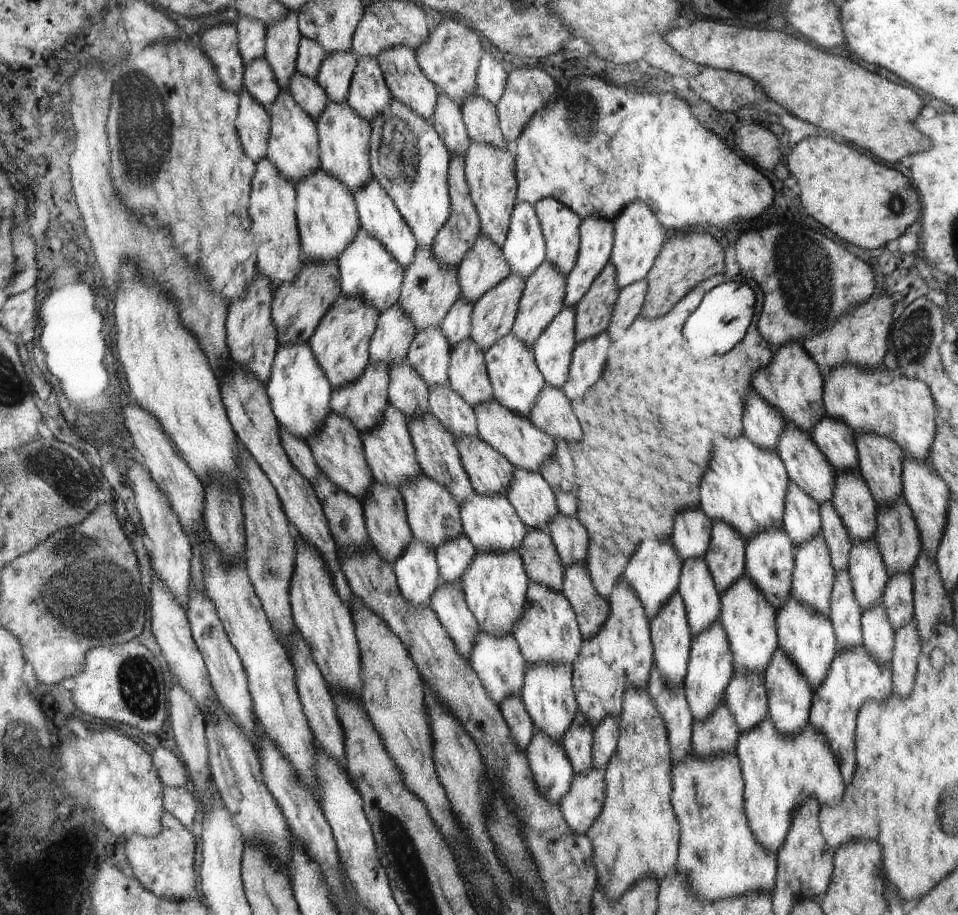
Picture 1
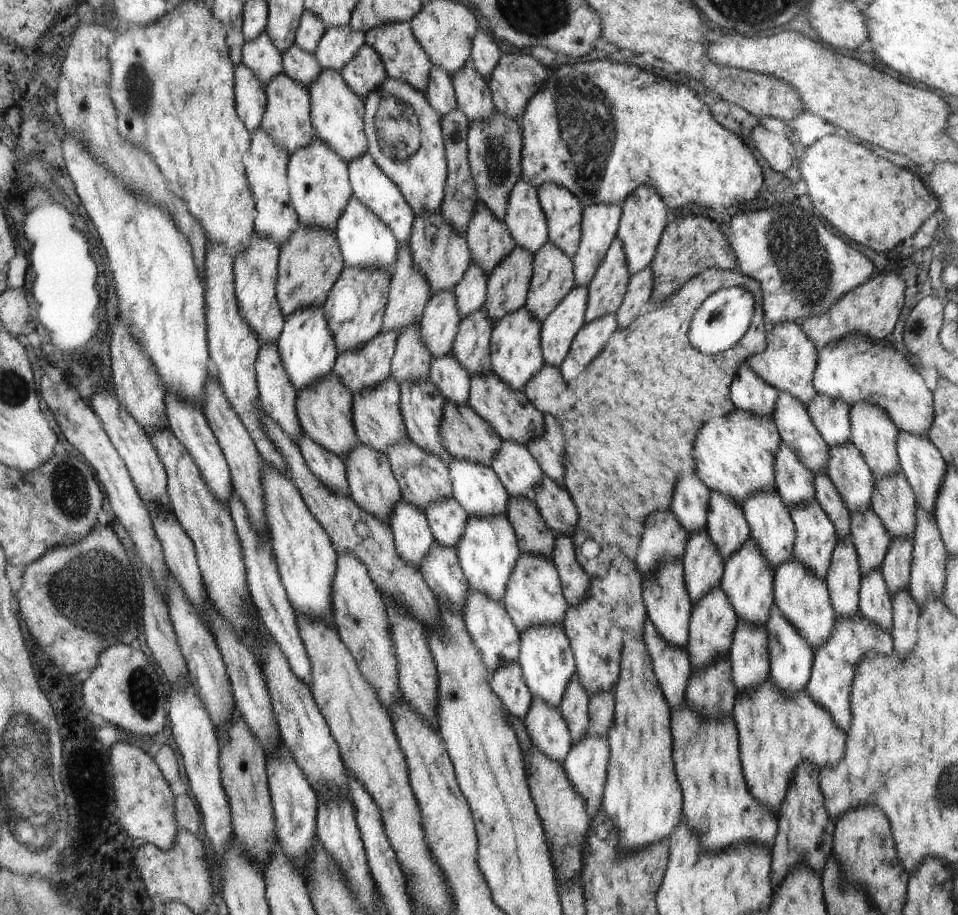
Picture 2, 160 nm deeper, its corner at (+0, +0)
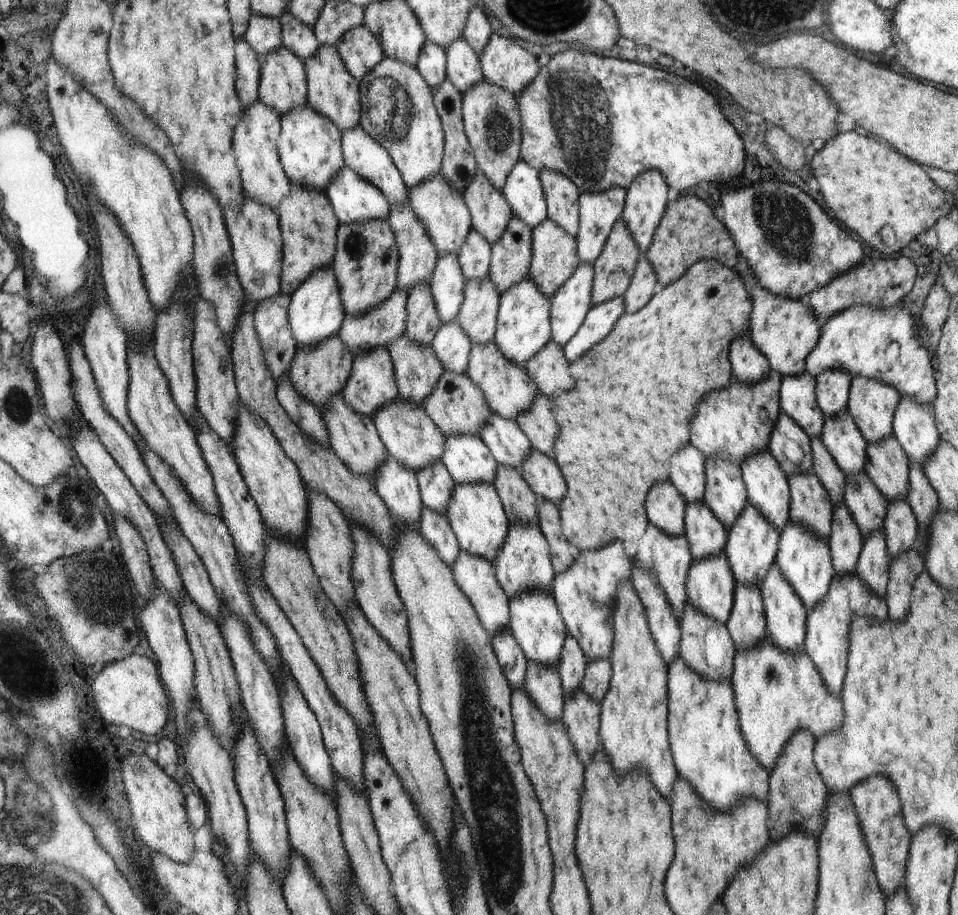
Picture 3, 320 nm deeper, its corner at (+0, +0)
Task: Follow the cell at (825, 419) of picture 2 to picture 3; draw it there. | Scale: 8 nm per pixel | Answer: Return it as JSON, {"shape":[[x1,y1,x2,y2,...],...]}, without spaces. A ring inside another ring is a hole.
{"shape":[[844,369,824,371,815,376,816,398,822,412,828,416,840,415,850,404,852,376]]}

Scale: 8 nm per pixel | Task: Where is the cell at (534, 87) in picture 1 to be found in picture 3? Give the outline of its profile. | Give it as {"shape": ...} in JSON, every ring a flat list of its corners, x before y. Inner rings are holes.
{"shape":[[492,33,488,42,479,54,483,78,513,95,522,94,539,74,534,56,505,35]]}

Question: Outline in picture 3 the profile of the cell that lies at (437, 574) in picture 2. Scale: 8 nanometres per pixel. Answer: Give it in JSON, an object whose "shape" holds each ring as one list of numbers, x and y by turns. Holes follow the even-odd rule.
{"shape":[[424,505,419,518,421,535,437,550,440,556,452,566,461,551,456,535,448,522,447,515]]}

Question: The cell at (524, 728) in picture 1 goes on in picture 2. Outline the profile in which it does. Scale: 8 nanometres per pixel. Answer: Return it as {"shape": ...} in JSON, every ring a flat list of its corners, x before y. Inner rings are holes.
{"shape":[[506,661,490,676,491,688,503,701,506,712,520,720,526,716,532,694,524,682,519,661]]}

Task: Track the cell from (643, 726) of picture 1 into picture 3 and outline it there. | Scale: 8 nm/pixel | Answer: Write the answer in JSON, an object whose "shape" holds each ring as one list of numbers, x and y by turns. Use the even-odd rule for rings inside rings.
{"shape":[[631,579,618,584,613,612,613,643,610,656,611,681,600,702,600,742,618,772,646,766,660,794,670,794,676,780,668,728,666,728,667,665,651,633,650,621]]}

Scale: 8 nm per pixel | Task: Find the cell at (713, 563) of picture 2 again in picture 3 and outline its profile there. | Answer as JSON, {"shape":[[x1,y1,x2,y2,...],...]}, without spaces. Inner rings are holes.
{"shape":[[702,500,699,503,687,503,685,537,693,558,707,559,710,555,720,555,726,550,730,533]]}

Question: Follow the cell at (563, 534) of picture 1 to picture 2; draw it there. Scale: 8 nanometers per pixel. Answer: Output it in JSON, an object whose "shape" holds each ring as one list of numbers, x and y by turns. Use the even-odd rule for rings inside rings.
{"shape":[[544,475,535,488,532,500,552,532,572,538,576,536,578,514,566,488]]}

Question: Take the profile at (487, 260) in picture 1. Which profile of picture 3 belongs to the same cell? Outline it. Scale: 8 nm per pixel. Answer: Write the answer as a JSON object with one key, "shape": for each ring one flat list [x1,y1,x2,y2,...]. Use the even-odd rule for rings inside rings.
{"shape":[[477,168,476,176,463,192,471,211,471,224,492,244,498,242,508,228,514,214,503,191,497,189]]}

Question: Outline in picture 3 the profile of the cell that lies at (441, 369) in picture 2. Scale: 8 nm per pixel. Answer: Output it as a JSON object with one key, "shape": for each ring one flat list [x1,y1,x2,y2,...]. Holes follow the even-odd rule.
{"shape":[[458,321,442,323,431,344,443,367,456,374,467,372,472,348,471,338]]}

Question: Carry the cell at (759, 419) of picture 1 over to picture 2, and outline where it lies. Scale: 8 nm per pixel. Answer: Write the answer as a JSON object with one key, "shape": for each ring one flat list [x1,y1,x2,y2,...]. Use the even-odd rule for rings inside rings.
{"shape":[[747,360,744,372,740,372,740,380,732,384,732,400,736,400,736,408,759,415,772,416,778,393,774,385,751,369]]}

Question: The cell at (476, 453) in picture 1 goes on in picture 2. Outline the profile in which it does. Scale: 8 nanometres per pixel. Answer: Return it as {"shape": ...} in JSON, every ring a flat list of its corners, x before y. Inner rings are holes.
{"shape":[[448,400,445,402,444,415,440,424,440,438,442,438,442,444,450,456,490,466,504,441,496,429,492,428,492,425,484,420,484,417,481,417,475,409,470,408,470,405,453,403]]}

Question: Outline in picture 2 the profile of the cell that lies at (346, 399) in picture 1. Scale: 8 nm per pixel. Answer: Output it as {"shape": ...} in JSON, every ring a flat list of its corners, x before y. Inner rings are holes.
{"shape":[[382,330,374,339,360,347,359,350,339,353,332,373,354,394,360,391,368,392,372,387,379,386,384,380,388,380,391,374,391,360,395,356,399,334,399,330]]}

